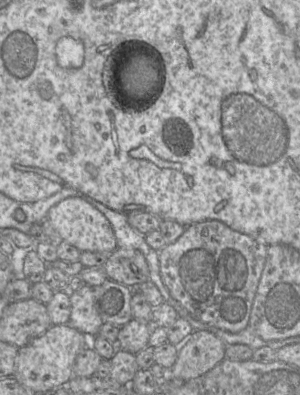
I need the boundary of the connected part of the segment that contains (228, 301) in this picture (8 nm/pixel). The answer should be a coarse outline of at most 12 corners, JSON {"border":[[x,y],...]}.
{"border":[[218,220],[158,251],[192,317],[248,327],[268,246]]}

